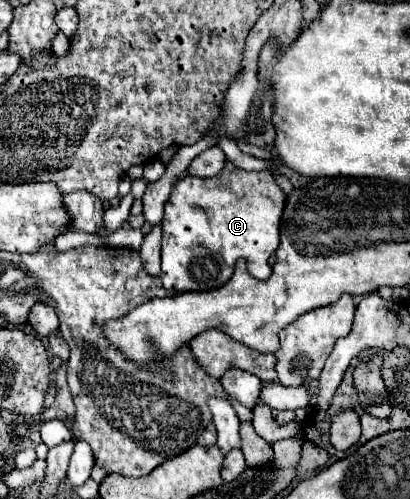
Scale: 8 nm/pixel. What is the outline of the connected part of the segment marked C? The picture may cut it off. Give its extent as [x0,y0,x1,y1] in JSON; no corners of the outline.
[161,161,285,295]

